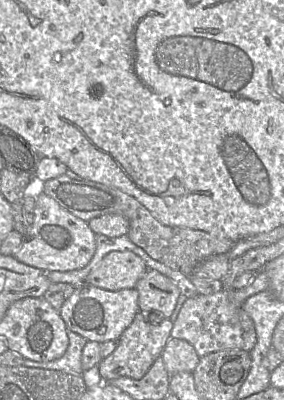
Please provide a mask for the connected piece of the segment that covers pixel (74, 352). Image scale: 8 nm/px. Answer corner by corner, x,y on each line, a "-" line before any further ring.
69,329
67,330
67,336
69,345
61,358
50,362
35,362
25,359
23,366
82,375
84,372
82,368
82,351
87,340

